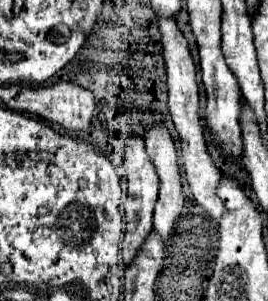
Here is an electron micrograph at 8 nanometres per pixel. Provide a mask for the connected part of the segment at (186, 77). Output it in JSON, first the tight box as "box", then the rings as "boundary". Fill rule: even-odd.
{"box":[159,19,227,221],"boundary":[[[173,19],[159,21],[159,29],[163,33],[163,57],[165,57],[165,65],[167,65],[169,113],[171,113],[171,119],[175,123],[175,129],[179,133],[185,177],[187,177],[187,183],[189,183],[189,189],[191,189],[191,195],[195,197],[195,201],[201,207],[205,207],[205,211],[209,213],[209,217],[213,221],[219,221],[227,209],[217,195],[221,173],[219,173],[219,169],[215,169],[215,165],[213,165],[213,161],[207,153],[203,125],[201,125],[201,119],[199,119],[199,85],[197,85],[197,73],[195,73],[193,57],[189,53],[187,39],[183,37],[183,33],[179,31],[179,27]]]}

